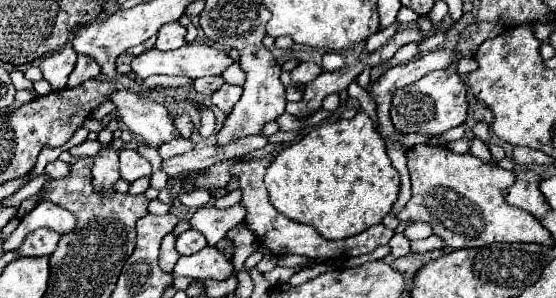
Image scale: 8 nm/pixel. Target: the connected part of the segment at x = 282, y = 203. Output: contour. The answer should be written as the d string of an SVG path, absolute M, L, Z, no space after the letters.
M360 109L354 119L324 123L298 143L282 149L266 169L264 185L274 209L288 219L314 227L324 239L346 239L366 231L376 223L382 223L398 197L400 175L386 155L386 145L374 127L374 121L366 111Z

